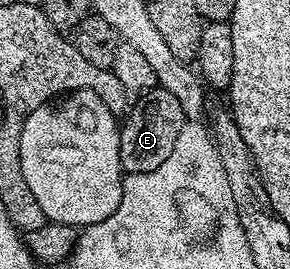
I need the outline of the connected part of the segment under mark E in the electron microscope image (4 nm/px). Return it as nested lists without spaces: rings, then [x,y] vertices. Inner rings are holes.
[[[159,86],[151,88],[131,105],[120,124],[120,167],[125,173],[158,170],[158,166],[170,158],[170,150],[174,150],[174,141],[185,119],[178,98],[174,98],[170,90]]]

